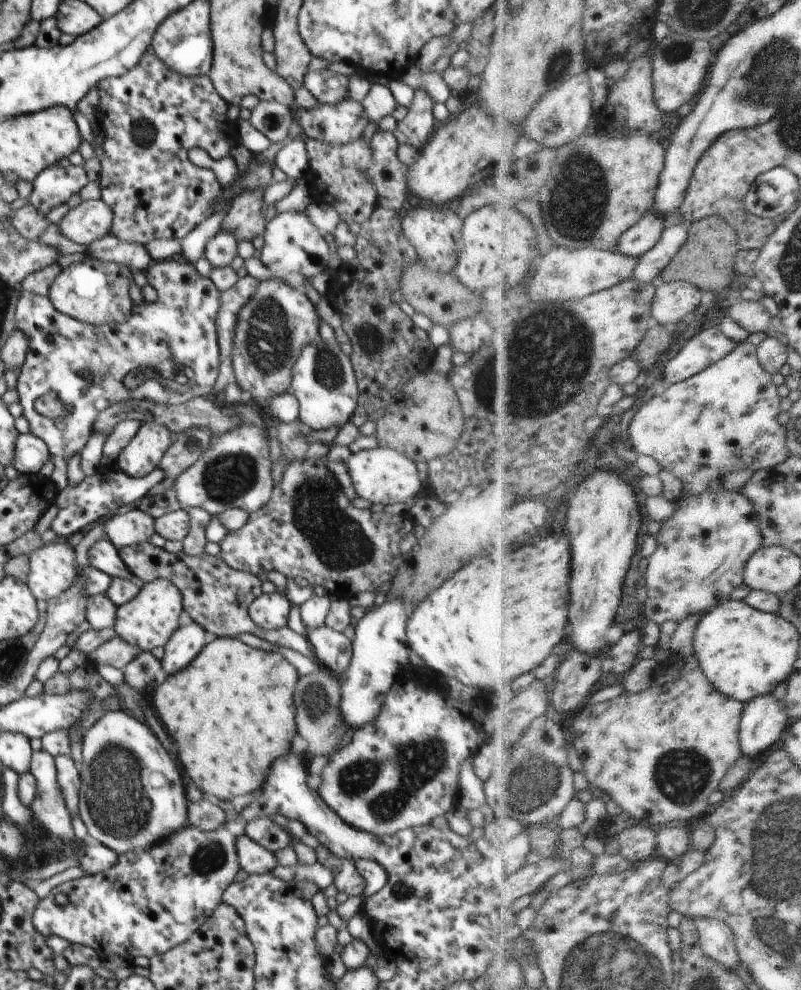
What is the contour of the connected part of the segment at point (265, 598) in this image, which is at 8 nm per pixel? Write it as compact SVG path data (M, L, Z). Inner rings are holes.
M278 590L262 593L249 605L249 615L263 629L279 629L287 626L291 606L289 598Z

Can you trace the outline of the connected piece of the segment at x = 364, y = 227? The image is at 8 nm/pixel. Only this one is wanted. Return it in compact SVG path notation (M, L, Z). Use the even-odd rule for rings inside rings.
M376 206L371 217L361 224L361 229L357 234L357 243L355 244L356 257L347 266L344 263L338 271L329 279L329 285L325 298L340 315L343 320L343 331L348 335L349 342L352 345L352 353L349 355L351 365L353 366L357 384L359 386L359 399L357 409L349 420L354 426L360 428L366 421L379 421L389 407L397 399L401 388L404 388L412 377L420 374L420 368L417 368L418 361L422 360L419 352L424 352L424 364L428 364L428 356L432 356L433 344L425 330L416 327L411 317L408 316L398 304L392 300L392 293L400 287L401 278L407 268L407 264L402 266L386 266L390 260L409 260L416 262L418 260L416 249L408 242L401 229L401 218L396 211ZM371 275L378 275L382 280L388 280L390 284L366 284Z

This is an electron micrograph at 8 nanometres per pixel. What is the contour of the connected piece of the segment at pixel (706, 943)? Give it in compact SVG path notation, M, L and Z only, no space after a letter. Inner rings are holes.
M713 918L697 919L696 924L705 954L735 971L743 962L735 930L727 922Z

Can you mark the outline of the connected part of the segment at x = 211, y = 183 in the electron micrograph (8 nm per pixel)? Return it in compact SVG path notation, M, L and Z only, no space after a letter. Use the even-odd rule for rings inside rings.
M147 53L143 56L139 63L126 71L119 77L108 77L101 80L97 84L99 94L99 106L94 111L97 118L100 132L103 136L104 155L101 160L102 171L100 173L100 188L101 199L113 210L113 221L111 233L118 238L118 240L129 243L138 243L145 245L148 241L154 239L165 239L168 242L173 240L183 239L187 234L190 234L198 224L204 222L213 212L213 205L211 202L217 197L217 194L222 190L220 183L216 179L214 172L211 169L198 167L188 159L188 150L191 148L203 148L214 159L218 160L227 156L232 148L234 148L236 140L236 126L234 121L232 126L228 122L228 107L227 102L216 92L213 82L208 75L200 75L195 77L187 77L172 69L169 69L156 55Z

